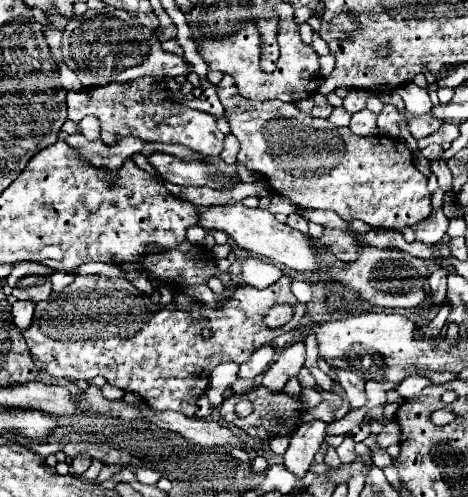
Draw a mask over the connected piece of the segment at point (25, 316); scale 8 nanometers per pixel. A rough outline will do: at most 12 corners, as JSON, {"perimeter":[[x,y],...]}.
{"perimeter":[[14,300],[12,316],[20,330],[26,330],[34,316],[30,300]]}

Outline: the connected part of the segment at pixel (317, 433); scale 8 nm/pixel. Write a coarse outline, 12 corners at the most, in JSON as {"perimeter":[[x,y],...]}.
{"perimeter":[[326,422],[300,424],[284,466],[304,476],[318,452]]}

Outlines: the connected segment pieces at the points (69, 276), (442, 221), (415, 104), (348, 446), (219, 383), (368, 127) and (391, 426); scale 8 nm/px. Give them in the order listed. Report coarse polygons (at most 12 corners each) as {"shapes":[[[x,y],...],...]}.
{"shapes":[[[74,270],[55,271],[50,276],[52,290],[62,291],[73,281]],[[438,210],[414,226],[416,240],[438,244],[450,220]],[[408,82],[396,88],[408,114],[432,110],[428,92]],[[346,436],[336,448],[344,464],[356,458],[354,440]],[[222,362],[212,370],[206,396],[222,403],[226,384],[238,380],[238,364]],[[368,108],[352,114],[350,130],[376,134],[376,114]],[[390,420],[376,436],[376,448],[400,442],[400,426]]]}

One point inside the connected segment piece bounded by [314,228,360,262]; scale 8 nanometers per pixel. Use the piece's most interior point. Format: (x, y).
(343, 245)

